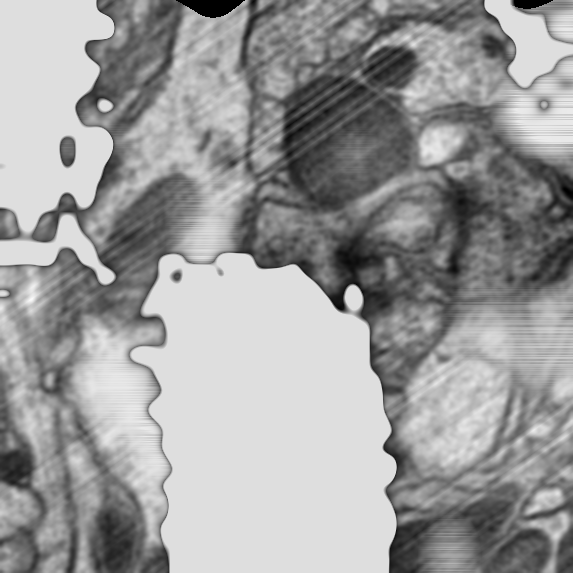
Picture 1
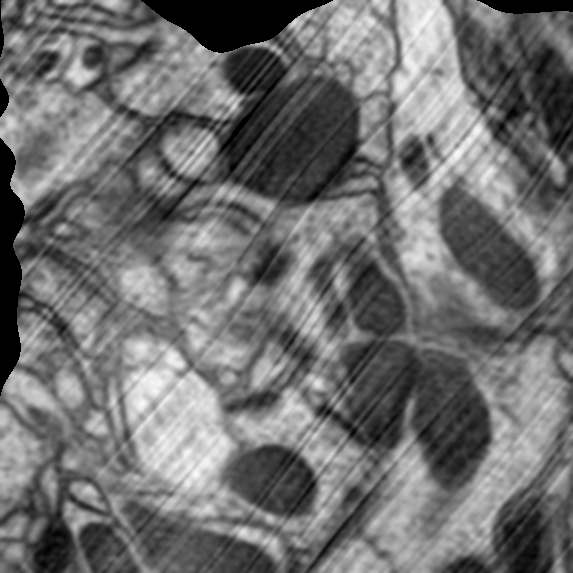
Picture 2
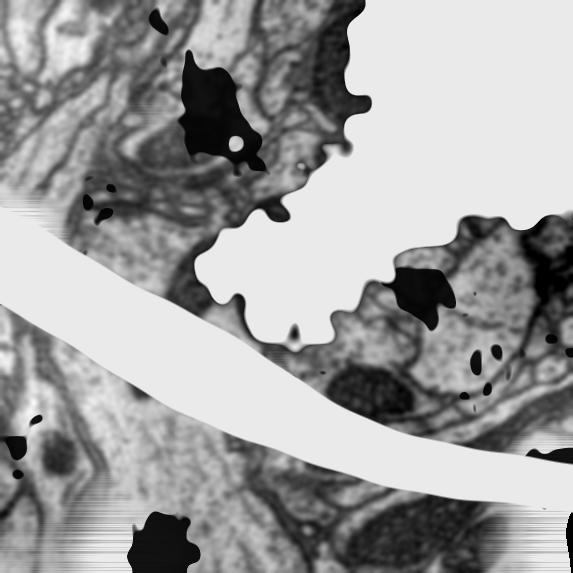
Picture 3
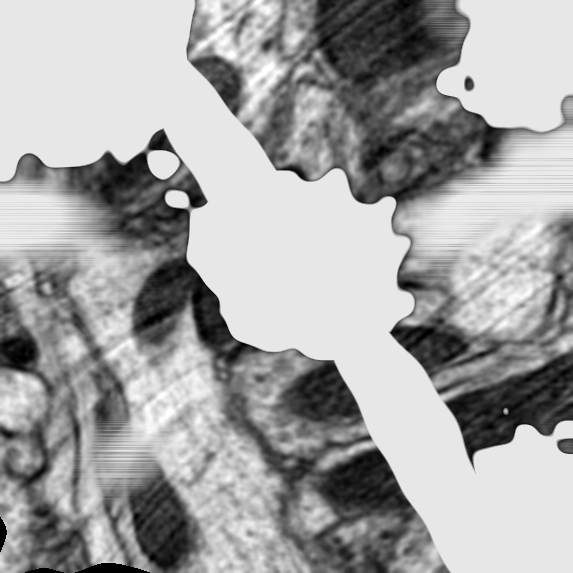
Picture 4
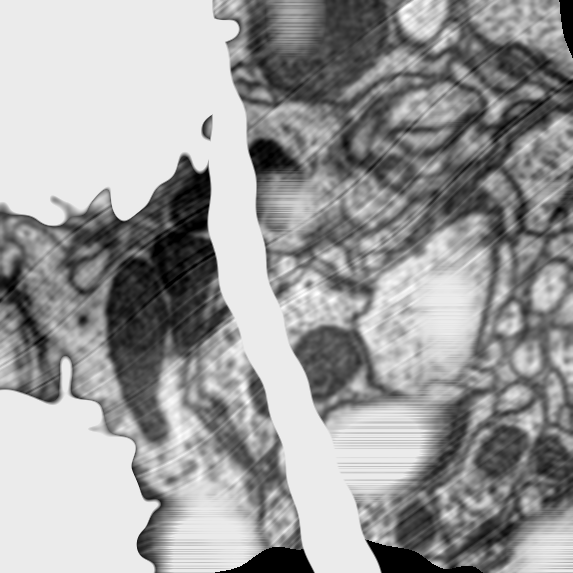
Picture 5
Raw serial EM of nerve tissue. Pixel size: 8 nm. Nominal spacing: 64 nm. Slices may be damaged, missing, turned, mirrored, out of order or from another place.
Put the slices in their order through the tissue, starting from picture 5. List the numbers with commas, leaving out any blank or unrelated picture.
5, 2, 1, 4, 3

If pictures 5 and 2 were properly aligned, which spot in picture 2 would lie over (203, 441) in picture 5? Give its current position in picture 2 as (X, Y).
(375, 532)

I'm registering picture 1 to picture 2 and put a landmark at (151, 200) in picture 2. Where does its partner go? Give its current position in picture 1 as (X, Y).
(475, 181)

